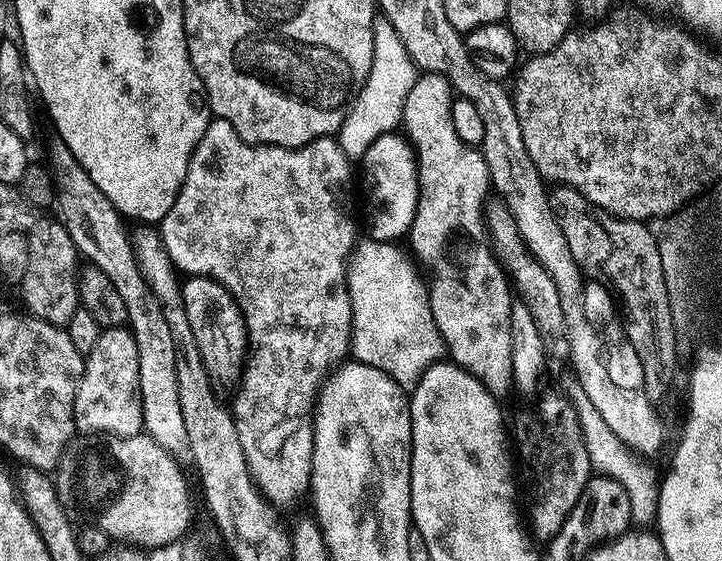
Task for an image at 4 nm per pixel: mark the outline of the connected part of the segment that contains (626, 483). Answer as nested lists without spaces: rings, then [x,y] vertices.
[[[568,374],[564,380],[563,395],[567,397],[569,403],[576,408],[578,422],[582,428],[586,450],[590,454],[590,462],[593,469],[601,476],[614,478],[626,490],[626,495],[630,497],[630,514],[632,515],[633,525],[652,526],[656,524],[656,515],[658,514],[658,502],[660,501],[660,482],[661,477],[656,476],[656,472],[647,464],[643,455],[637,454],[631,448],[624,444],[614,430],[606,424],[602,414],[594,410],[594,402],[586,398],[586,390],[576,380],[575,375]]]

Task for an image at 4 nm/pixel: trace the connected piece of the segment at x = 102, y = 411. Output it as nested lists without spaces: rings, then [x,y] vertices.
[[[127,327],[104,328],[94,350],[84,362],[84,377],[74,398],[77,429],[92,434],[138,436],[144,427],[140,379],[138,378],[138,346]]]

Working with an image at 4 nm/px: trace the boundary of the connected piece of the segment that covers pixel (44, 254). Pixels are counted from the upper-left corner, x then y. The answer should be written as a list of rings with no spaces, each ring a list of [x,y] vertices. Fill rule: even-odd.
[[[37,219],[36,225],[26,233],[30,246],[30,263],[26,274],[20,279],[18,291],[24,299],[23,307],[39,320],[66,326],[81,307],[78,287],[78,263],[76,244],[72,236],[56,220]]]

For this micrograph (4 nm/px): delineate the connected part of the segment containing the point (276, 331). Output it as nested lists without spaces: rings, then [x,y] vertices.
[[[219,118],[209,119],[206,134],[198,142],[192,155],[186,178],[180,187],[174,206],[159,221],[160,236],[164,239],[166,250],[181,273],[189,277],[206,276],[216,280],[230,293],[240,311],[244,313],[244,326],[248,329],[250,351],[242,375],[235,389],[236,401],[230,404],[230,411],[236,422],[238,442],[242,442],[242,454],[246,454],[246,466],[256,484],[257,491],[269,505],[292,504],[295,500],[305,499],[312,483],[312,437],[313,409],[317,399],[318,387],[329,370],[349,355],[352,342],[352,303],[348,293],[348,257],[357,243],[356,220],[352,212],[352,164],[353,161],[340,149],[339,139],[323,136],[301,148],[275,148],[273,144],[247,144],[230,126],[230,122]]]

